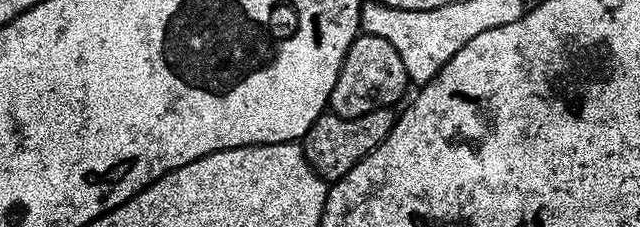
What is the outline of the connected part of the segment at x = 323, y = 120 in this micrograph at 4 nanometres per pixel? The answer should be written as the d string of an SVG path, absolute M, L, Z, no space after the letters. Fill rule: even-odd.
M383 107L355 120L324 114L312 126L312 130L305 138L306 161L314 167L315 174L323 180L327 182L343 180L352 169L360 166L360 162L374 155L375 150L381 148L382 143L392 134L396 123L396 116L392 113L394 112L389 107Z

